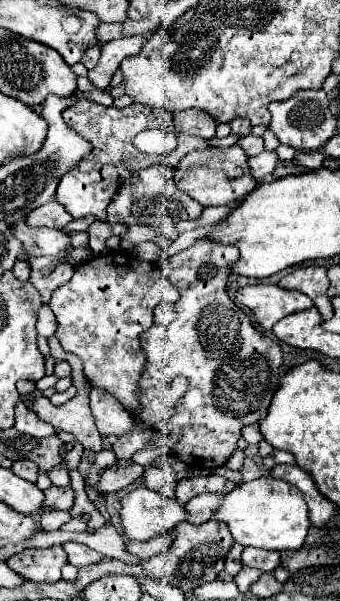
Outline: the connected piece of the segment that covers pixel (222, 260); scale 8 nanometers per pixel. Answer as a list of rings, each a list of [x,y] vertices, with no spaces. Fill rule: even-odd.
[[[205,238],[195,240],[193,246],[189,246],[187,250],[183,250],[183,252],[179,252],[179,254],[175,254],[175,256],[169,258],[169,270],[171,270],[171,276],[169,276],[169,278],[171,278],[171,282],[177,286],[181,298],[179,298],[179,302],[175,302],[175,304],[161,304],[161,306],[157,306],[157,308],[155,308],[155,322],[153,322],[153,326],[141,334],[141,346],[143,346],[143,350],[145,350],[145,354],[147,354],[147,368],[145,368],[145,372],[143,372],[143,376],[141,376],[141,380],[139,380],[139,400],[141,400],[141,406],[143,406],[143,412],[141,412],[141,416],[139,416],[139,422],[141,422],[143,426],[137,426],[135,432],[125,434],[125,436],[117,438],[115,444],[111,444],[111,448],[113,448],[113,452],[117,454],[119,460],[123,460],[123,458],[129,460],[129,458],[131,458],[139,448],[143,448],[145,444],[157,442],[157,444],[163,446],[169,454],[175,454],[177,458],[185,456],[185,458],[181,458],[181,460],[185,460],[185,464],[189,464],[189,466],[193,466],[193,468],[207,468],[207,470],[219,468],[219,466],[223,466],[223,464],[229,460],[229,456],[237,450],[237,440],[241,438],[241,430],[243,430],[247,424],[259,422],[259,420],[267,414],[267,408],[269,408],[269,404],[271,404],[271,398],[273,398],[273,394],[277,392],[279,380],[281,380],[281,370],[279,370],[281,364],[283,364],[281,346],[279,346],[277,340],[273,340],[273,338],[269,338],[269,336],[263,336],[259,330],[255,330],[253,324],[251,324],[251,320],[249,320],[249,316],[247,316],[239,306],[235,306],[235,302],[233,302],[231,298],[225,298],[227,276],[231,274],[231,264],[235,264],[237,260],[239,260],[239,252],[237,252],[237,248],[233,248],[233,244],[213,244],[213,240],[205,240]]]

